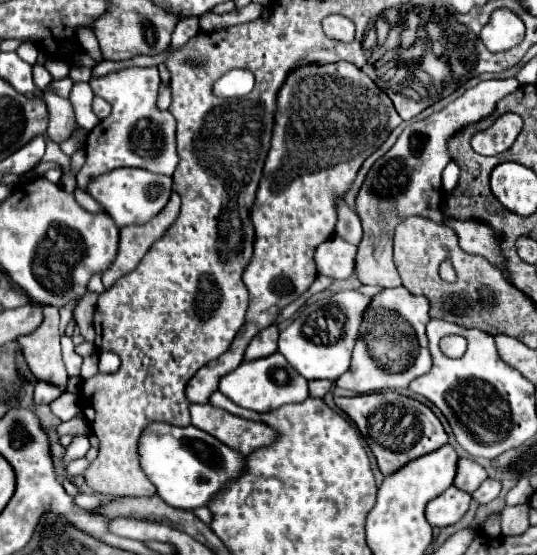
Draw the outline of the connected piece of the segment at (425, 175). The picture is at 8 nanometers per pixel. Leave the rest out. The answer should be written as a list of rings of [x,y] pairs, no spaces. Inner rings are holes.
[[[514,77],[512,79],[490,79],[490,81],[478,83],[476,87],[464,91],[458,99],[448,103],[442,111],[432,113],[428,119],[406,125],[396,145],[382,159],[374,163],[356,199],[358,215],[364,227],[364,237],[358,245],[358,255],[356,255],[356,273],[364,285],[382,285],[382,287],[402,285],[398,269],[392,261],[392,235],[394,235],[394,227],[400,221],[404,221],[406,215],[436,215],[436,221],[444,221],[458,233],[460,247],[466,253],[486,257],[508,279],[502,267],[504,259],[502,259],[498,241],[494,237],[494,231],[488,225],[480,221],[452,221],[452,219],[446,219],[446,215],[442,215],[440,207],[444,201],[444,189],[442,189],[440,175],[442,175],[442,169],[450,161],[448,151],[446,151],[448,137],[460,131],[462,127],[480,121],[480,117],[484,119],[492,115],[496,103],[504,95],[514,93],[518,87],[520,83]]]

